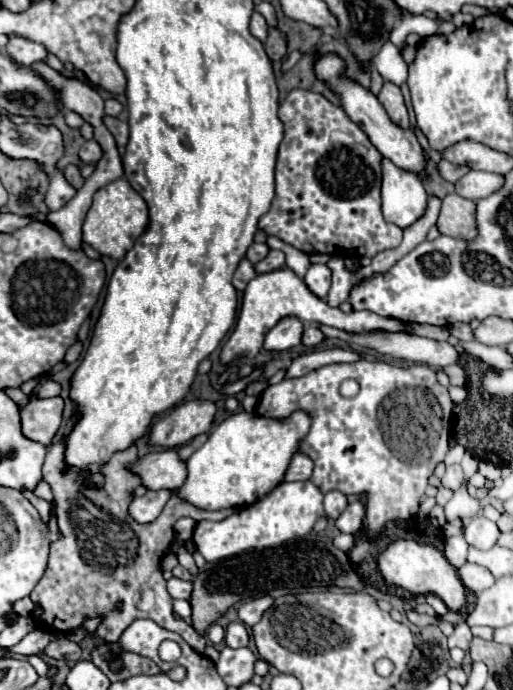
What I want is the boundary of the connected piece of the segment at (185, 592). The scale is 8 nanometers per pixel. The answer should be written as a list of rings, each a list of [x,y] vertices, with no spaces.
[[[172,577],[168,581],[168,593],[170,593],[172,599],[190,599],[190,595],[192,595],[192,583]]]

